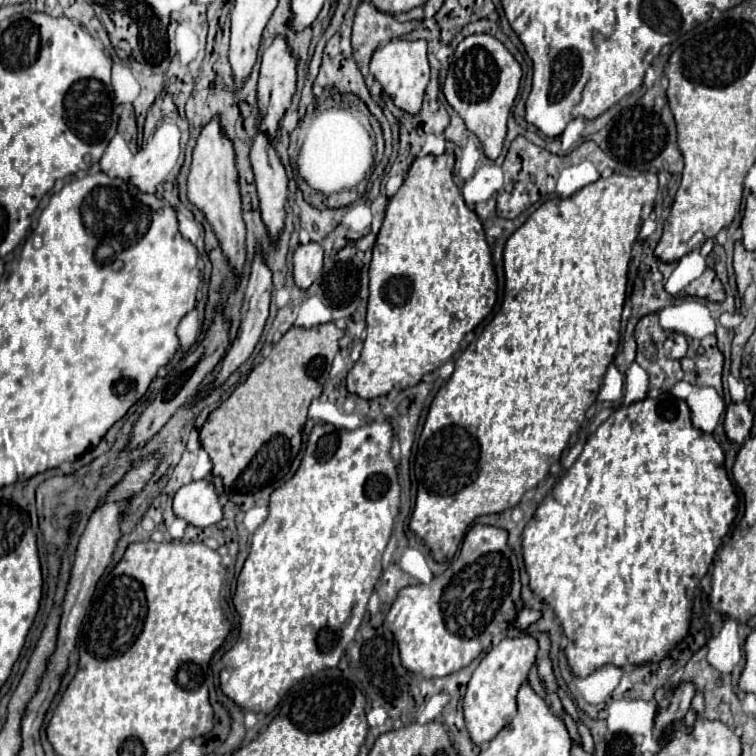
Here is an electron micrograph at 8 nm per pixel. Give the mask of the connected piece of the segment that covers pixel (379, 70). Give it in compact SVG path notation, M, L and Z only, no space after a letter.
M393 39L379 47L371 57L371 75L381 83L383 91L393 99L393 103L415 115L421 109L425 87L429 83L429 63L427 63L427 41L405 41L405 39Z

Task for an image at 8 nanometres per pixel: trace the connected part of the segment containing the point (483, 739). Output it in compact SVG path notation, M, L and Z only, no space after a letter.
M515 637L515 639L503 639L497 643L477 665L467 691L463 699L463 711L465 711L465 725L471 733L473 743L483 745L491 741L503 725L507 725L515 713L517 713L517 689L521 683L527 681L527 673L535 663L537 655L537 639L533 637Z

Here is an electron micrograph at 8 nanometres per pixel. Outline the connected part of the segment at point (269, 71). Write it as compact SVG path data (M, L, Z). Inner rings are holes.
M275 35L271 47L265 49L263 53L263 63L261 63L261 75L259 75L259 129L269 133L269 137L273 139L279 127L279 119L283 117L283 113L287 111L287 107L291 105L291 97L295 93L295 81L297 81L297 65L299 59L295 57L295 53L291 51L287 37L285 35Z

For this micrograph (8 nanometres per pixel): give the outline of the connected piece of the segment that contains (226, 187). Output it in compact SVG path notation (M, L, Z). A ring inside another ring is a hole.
M215 115L201 131L197 145L193 149L193 163L187 181L187 197L189 201L203 211L207 221L213 225L213 231L229 257L229 263L241 273L245 263L245 223L241 219L241 195L239 195L239 177L235 165L235 149L233 141L223 133L219 117Z

